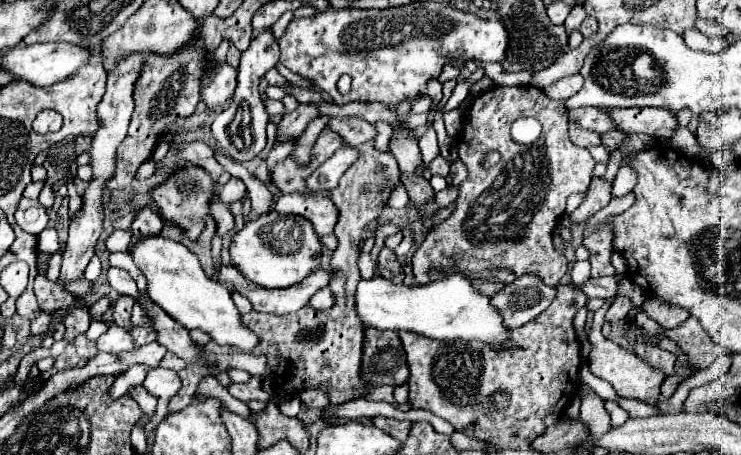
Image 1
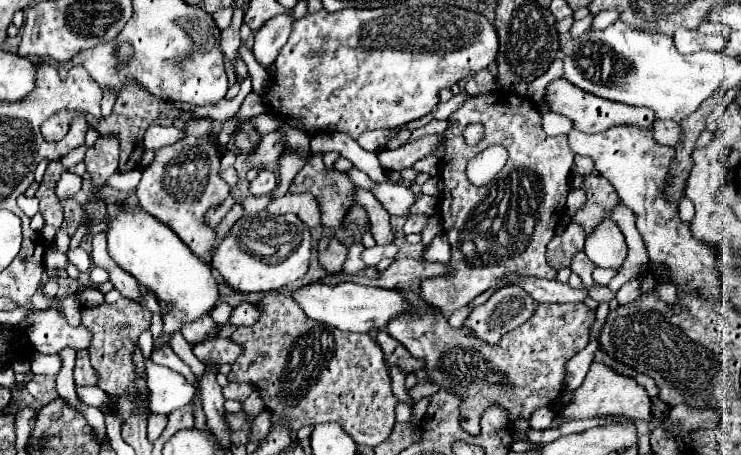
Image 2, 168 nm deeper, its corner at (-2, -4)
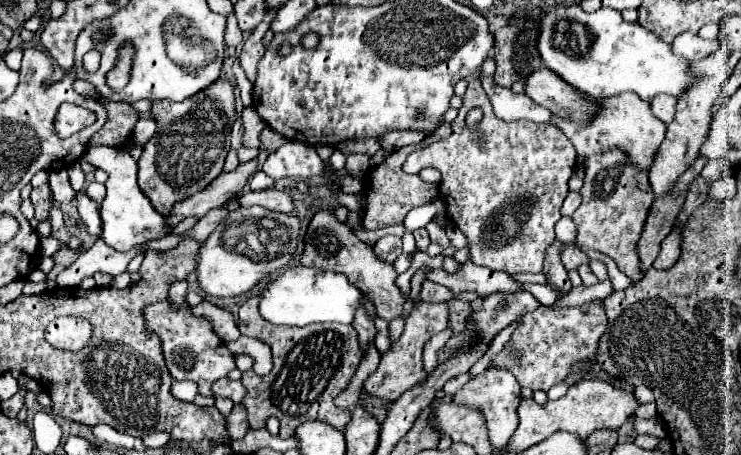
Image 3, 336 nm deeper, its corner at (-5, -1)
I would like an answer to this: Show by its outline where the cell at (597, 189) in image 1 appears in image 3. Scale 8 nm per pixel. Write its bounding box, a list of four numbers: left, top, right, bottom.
[542,240,572,294]

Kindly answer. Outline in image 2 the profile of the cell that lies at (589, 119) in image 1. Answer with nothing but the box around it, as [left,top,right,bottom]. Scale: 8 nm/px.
[543,113,573,135]

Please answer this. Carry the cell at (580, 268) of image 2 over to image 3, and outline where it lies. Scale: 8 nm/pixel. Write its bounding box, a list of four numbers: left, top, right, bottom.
[560,246,588,270]

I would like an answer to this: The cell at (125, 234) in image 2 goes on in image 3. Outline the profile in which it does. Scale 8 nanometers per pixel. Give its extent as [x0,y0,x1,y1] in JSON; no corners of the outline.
[82,146,170,250]

